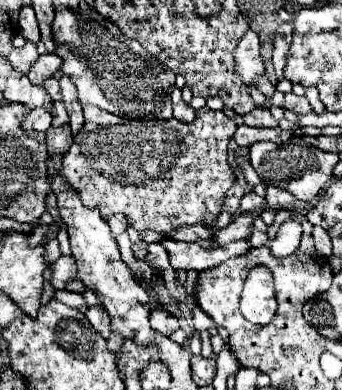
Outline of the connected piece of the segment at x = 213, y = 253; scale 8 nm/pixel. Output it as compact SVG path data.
M164 238L162 244L166 246L166 250L170 254L170 264L174 270L196 270L196 272L218 266L218 264L226 262L228 258L244 256L250 250L248 240L238 240L224 248L218 246L218 248L208 248L208 250L202 248L200 244L174 242L170 238Z

